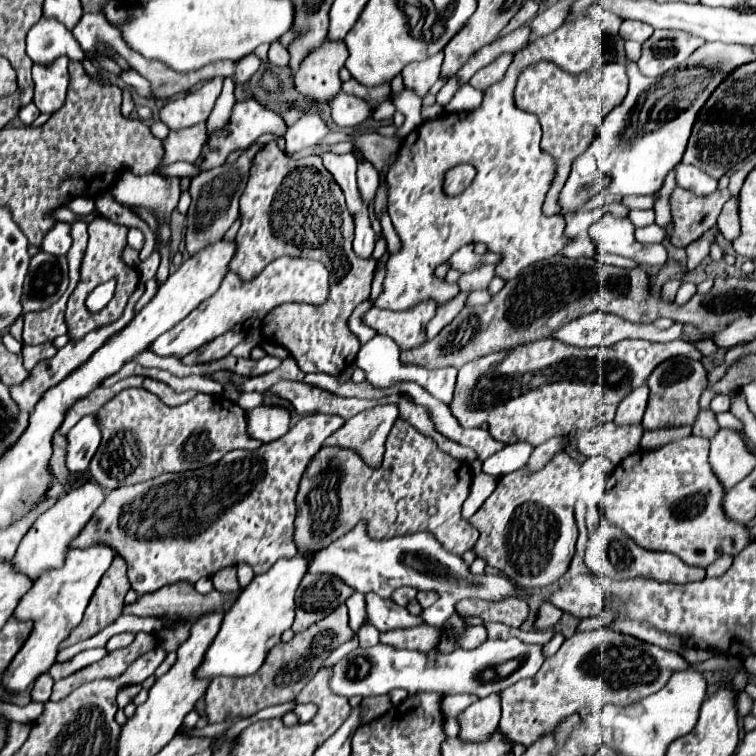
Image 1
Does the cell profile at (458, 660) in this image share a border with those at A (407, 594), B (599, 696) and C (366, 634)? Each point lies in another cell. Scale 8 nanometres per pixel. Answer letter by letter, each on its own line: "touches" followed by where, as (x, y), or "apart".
A: apart
B: touches (524, 678)
C: touches (369, 646)

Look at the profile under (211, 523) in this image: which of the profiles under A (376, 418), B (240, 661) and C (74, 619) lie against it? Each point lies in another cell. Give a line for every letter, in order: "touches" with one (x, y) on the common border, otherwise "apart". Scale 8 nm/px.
A: touches (333, 433)
B: touches (275, 562)
C: touches (95, 544)

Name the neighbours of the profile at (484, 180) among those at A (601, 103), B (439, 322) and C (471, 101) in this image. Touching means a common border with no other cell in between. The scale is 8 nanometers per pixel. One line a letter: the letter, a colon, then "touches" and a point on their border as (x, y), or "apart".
A: touches (541, 126)
B: touches (448, 300)
C: touches (467, 110)

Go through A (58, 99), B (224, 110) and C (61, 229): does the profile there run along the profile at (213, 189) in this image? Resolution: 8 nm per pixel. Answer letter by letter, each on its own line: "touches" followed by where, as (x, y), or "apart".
A: apart
B: apart
C: apart

